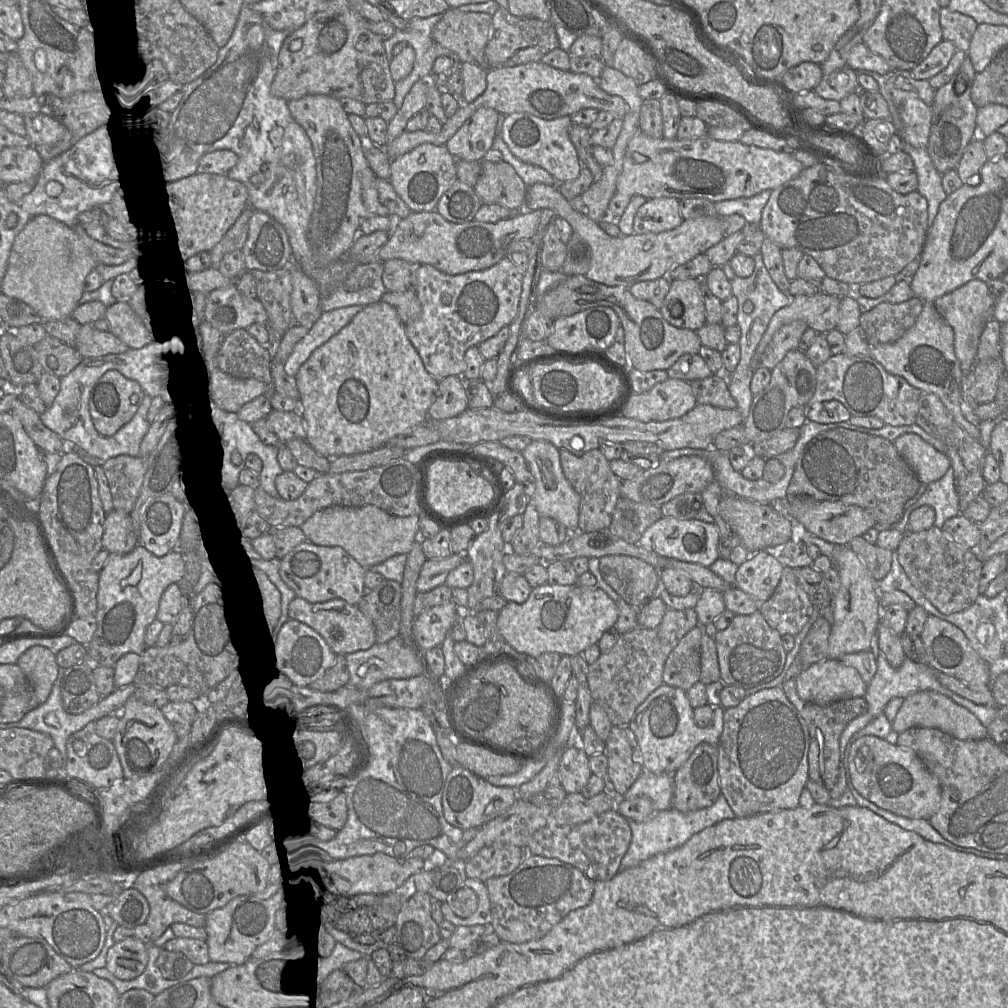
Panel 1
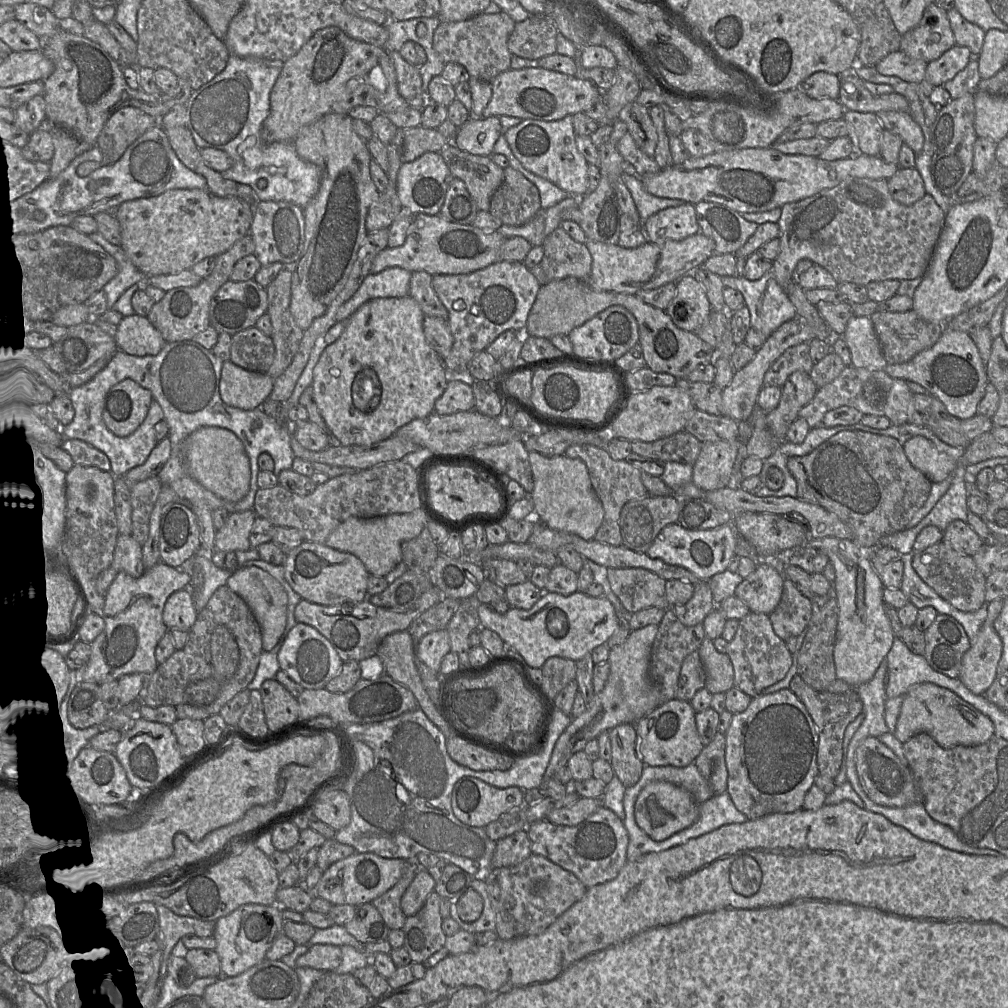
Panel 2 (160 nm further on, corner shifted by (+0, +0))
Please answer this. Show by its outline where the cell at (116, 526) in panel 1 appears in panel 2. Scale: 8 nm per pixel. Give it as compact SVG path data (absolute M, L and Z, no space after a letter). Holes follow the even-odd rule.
M116 534L111 567L116 571L124 571L134 578L138 578L144 573L139 543L131 535Z

